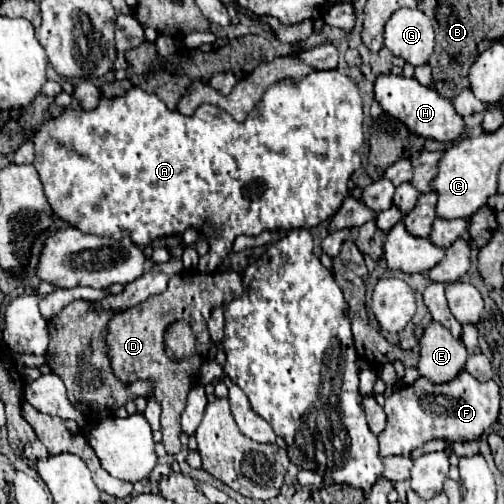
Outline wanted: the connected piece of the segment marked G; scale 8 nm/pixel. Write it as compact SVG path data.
M418 8L396 10L386 22L384 46L412 66L426 64L434 50L434 28L430 18Z

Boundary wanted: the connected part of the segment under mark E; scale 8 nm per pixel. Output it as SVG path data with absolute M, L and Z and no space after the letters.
M430 322L420 338L418 372L432 384L446 384L464 370L468 352L462 340L456 340L448 328Z

